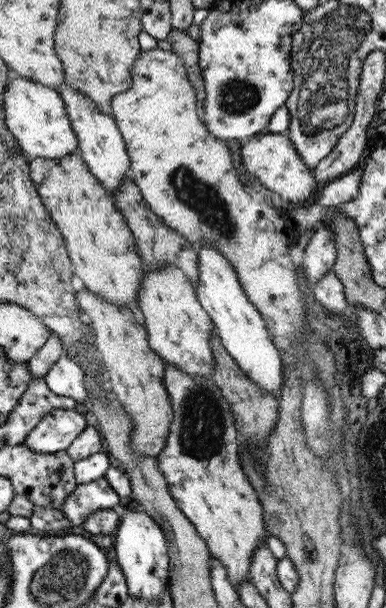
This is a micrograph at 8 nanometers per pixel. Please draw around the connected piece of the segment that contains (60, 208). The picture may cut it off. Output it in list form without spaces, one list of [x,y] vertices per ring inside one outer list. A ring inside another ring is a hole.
[[[72,152],[58,160],[32,159],[29,162],[29,168],[32,182],[40,194],[42,204],[48,210],[64,238],[68,256],[74,267],[74,275],[84,282],[84,287],[92,295],[98,296],[109,304],[137,311],[139,293],[145,278],[145,265],[142,257],[138,254],[134,235],[127,225],[124,215],[115,205],[114,198],[106,192],[106,188],[90,172],[78,152]]]

